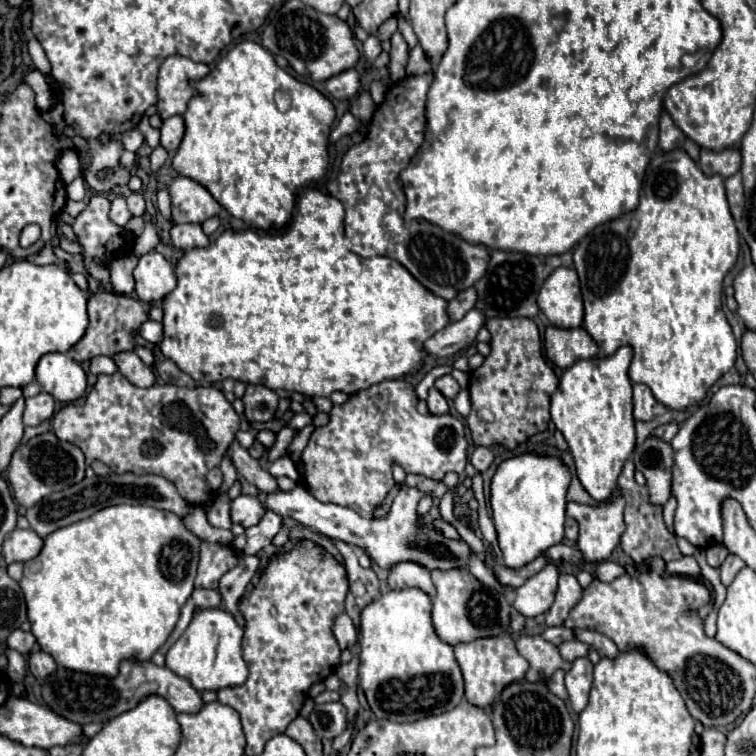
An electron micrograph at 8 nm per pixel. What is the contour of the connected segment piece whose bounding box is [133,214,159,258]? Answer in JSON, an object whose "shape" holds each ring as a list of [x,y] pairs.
{"shape":[[[147,214],[143,216],[143,220],[145,220],[145,232],[143,232],[139,238],[135,238],[135,246],[133,246],[133,254],[135,254],[137,258],[143,256],[143,254],[147,254],[147,252],[151,252],[151,250],[155,248],[155,244],[159,242],[157,228],[149,222],[149,216],[147,216]]]}

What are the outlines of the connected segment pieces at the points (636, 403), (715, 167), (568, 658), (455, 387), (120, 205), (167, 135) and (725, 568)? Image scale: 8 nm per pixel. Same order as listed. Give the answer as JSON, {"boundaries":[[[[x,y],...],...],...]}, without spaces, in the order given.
{"boundaries":[[[[633,384],[633,416],[637,420],[651,420],[657,400],[645,384]]],[[[723,148],[719,152],[713,150],[701,150],[699,166],[707,176],[721,174],[723,178],[731,176],[731,172],[737,172],[741,166],[741,154],[737,148]]],[[[577,640],[563,642],[563,644],[559,646],[559,654],[561,654],[561,658],[563,658],[565,662],[573,662],[573,660],[577,660],[577,658],[583,658],[587,652],[589,652],[587,644],[577,642]]],[[[445,374],[435,380],[435,388],[445,396],[445,398],[455,398],[459,392],[459,384],[451,374]]],[[[117,196],[113,202],[111,202],[111,212],[109,212],[109,218],[117,224],[117,226],[125,226],[131,218],[131,212],[127,210],[127,204],[125,204],[125,198]]],[[[171,116],[163,122],[161,126],[161,146],[171,152],[171,150],[177,150],[181,140],[183,140],[183,132],[185,132],[185,126],[183,126],[183,118],[181,116]]],[[[729,554],[729,556],[725,558],[725,562],[719,566],[719,576],[721,576],[723,586],[729,586],[729,584],[733,582],[735,574],[737,574],[743,566],[745,566],[745,564],[743,564],[743,560],[739,560],[739,556]]]]}

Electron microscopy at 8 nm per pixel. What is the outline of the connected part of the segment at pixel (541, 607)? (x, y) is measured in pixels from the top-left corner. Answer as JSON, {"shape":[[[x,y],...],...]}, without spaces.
{"shape":[[[551,562],[543,566],[541,572],[531,576],[523,586],[515,590],[517,598],[513,602],[515,610],[519,610],[525,618],[539,616],[551,608],[555,592],[557,592],[557,578],[559,578],[559,568]]]}

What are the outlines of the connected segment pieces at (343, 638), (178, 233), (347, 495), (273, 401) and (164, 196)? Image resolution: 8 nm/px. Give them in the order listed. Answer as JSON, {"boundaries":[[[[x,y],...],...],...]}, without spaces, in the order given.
{"boundaries":[[[[345,612],[335,618],[335,622],[333,622],[333,636],[337,638],[341,650],[351,648],[357,642],[357,630],[353,626],[353,620]]],[[[173,224],[171,228],[171,242],[179,250],[191,250],[197,246],[207,246],[209,236],[203,232],[201,224]]],[[[385,380],[373,384],[367,390],[361,390],[359,394],[353,394],[345,404],[333,406],[333,410],[329,412],[331,414],[329,424],[315,428],[301,456],[301,460],[305,462],[303,482],[311,492],[311,496],[315,496],[319,502],[347,506],[355,510],[359,516],[371,520],[373,512],[381,506],[389,490],[395,486],[392,474],[393,462],[401,464],[405,472],[423,474],[433,480],[443,480],[447,472],[463,472],[469,446],[463,422],[453,414],[421,416],[415,404],[417,402],[411,400],[411,386],[405,380]]],[[[249,384],[243,396],[245,404],[245,416],[249,422],[271,422],[277,414],[279,396],[277,392],[265,388],[265,386],[253,386]]],[[[163,188],[163,190],[157,192],[157,206],[159,206],[159,212],[161,212],[167,220],[171,220],[171,198],[169,198],[167,188]]]]}

